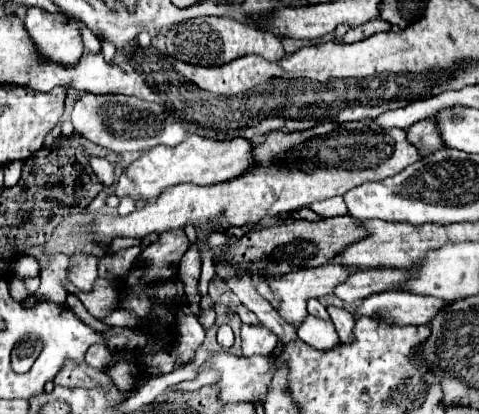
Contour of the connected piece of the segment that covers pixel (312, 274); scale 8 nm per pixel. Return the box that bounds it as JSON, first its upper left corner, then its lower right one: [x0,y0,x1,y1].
[268,263,350,329]

